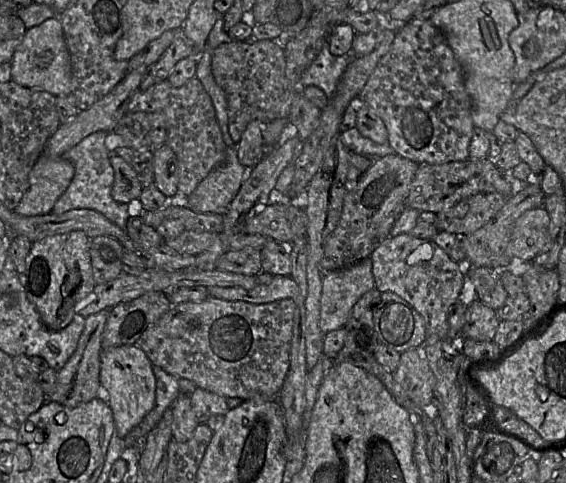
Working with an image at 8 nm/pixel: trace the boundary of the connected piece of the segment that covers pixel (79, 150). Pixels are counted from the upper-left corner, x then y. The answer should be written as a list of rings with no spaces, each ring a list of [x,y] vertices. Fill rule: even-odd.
[[[105,131],[92,133],[62,155],[63,158],[72,162],[75,173],[68,188],[56,201],[51,213],[62,214],[74,209],[91,209],[104,215],[121,229],[126,229],[130,215],[138,216],[140,210],[143,210],[132,207],[130,204],[119,203],[112,197],[114,170],[110,162],[112,151],[108,148],[107,136],[108,133]]]

